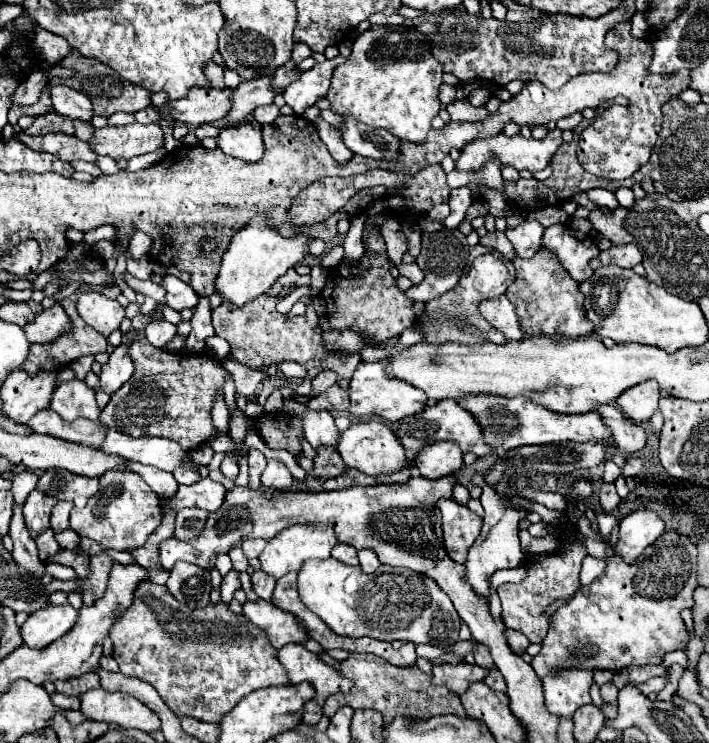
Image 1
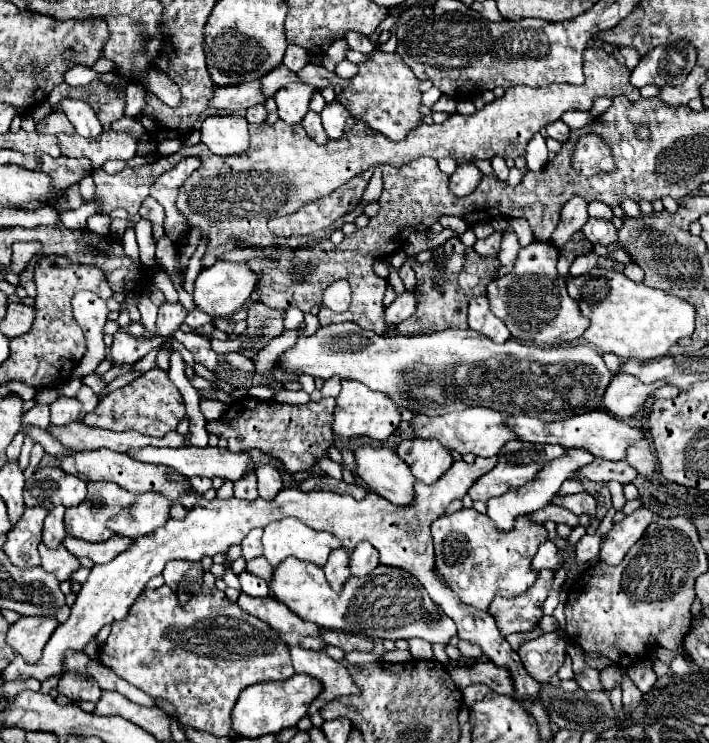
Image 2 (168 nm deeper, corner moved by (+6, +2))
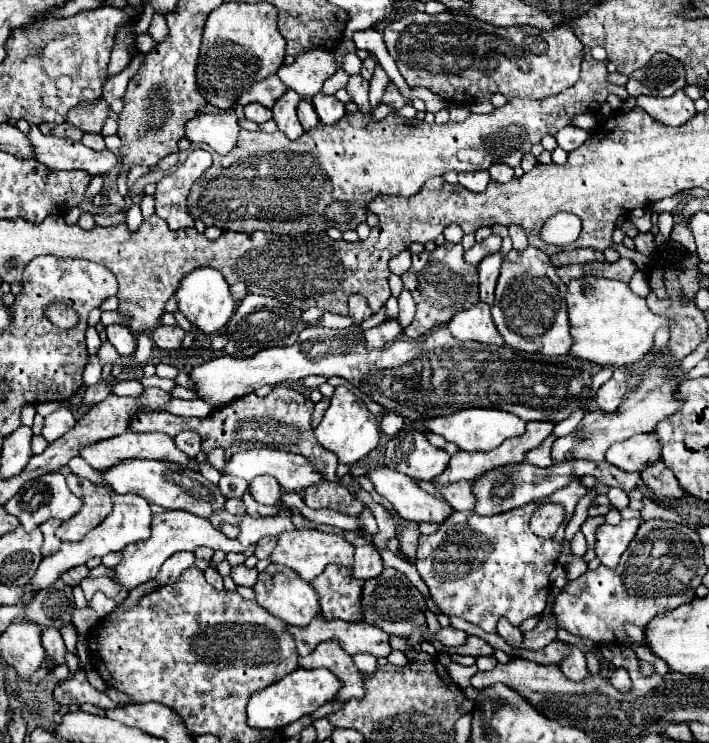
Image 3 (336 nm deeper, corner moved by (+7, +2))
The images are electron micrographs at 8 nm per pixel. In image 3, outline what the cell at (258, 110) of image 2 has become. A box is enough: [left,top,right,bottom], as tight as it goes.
[244,103,272,123]

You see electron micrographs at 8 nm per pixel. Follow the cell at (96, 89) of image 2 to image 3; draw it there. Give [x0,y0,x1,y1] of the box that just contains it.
[66,97,108,131]

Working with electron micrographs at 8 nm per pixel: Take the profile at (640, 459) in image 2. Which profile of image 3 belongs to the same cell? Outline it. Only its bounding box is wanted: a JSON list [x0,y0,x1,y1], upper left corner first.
[640,461,684,499]

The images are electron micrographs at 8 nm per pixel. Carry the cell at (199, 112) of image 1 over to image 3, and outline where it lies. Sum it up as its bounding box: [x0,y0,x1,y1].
[236,75,286,107]

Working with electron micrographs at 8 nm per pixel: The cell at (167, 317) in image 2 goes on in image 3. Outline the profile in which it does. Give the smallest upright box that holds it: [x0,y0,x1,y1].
[152,325,184,353]

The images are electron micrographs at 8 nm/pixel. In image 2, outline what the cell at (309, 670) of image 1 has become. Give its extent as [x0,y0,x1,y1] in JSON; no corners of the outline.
[291,647,359,715]

